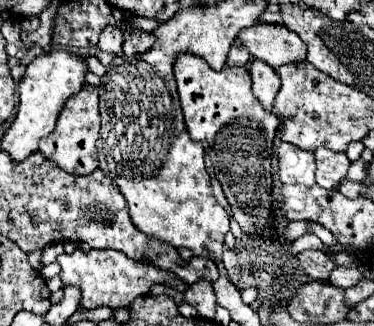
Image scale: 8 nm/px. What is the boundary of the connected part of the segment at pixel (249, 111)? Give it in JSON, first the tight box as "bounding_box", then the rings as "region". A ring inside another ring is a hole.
{"bounding_box":[173,53,279,233],"region":[[[179,53],[173,65],[177,91],[185,115],[185,125],[193,141],[199,141],[215,169],[215,177],[223,187],[223,193],[231,207],[231,217],[241,225],[245,233],[271,233],[277,231],[277,225],[271,217],[271,183],[273,183],[273,137],[279,127],[279,117],[271,111],[265,111],[257,97],[251,91],[251,77],[245,67],[225,65],[221,71],[213,71],[205,59],[197,59],[191,53]]]}

